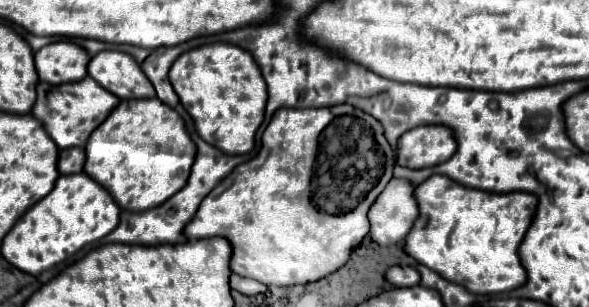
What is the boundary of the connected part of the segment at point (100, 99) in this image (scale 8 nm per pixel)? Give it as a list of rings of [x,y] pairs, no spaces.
[[[84,77],[82,81],[62,83],[62,85],[38,83],[36,91],[38,91],[38,97],[36,97],[36,103],[32,107],[32,115],[42,123],[42,127],[46,129],[50,139],[58,145],[58,149],[84,147],[90,133],[120,103],[118,97],[114,97],[110,91],[102,89],[92,77]]]

